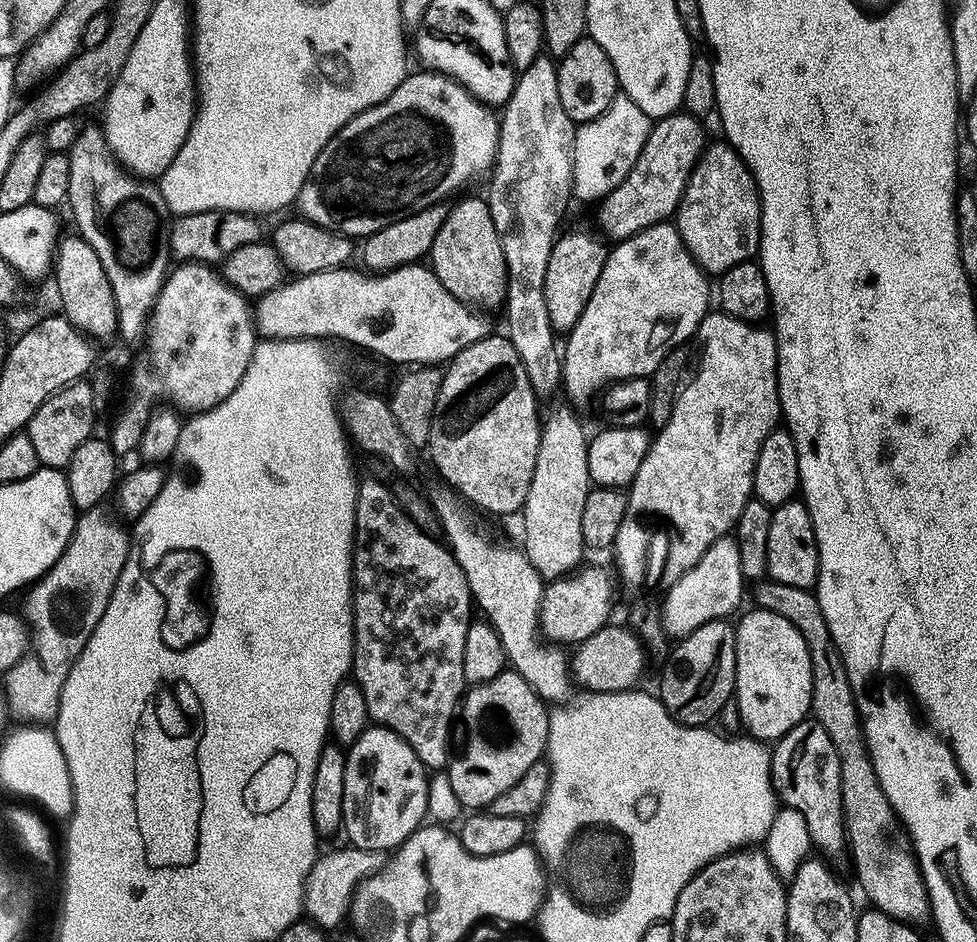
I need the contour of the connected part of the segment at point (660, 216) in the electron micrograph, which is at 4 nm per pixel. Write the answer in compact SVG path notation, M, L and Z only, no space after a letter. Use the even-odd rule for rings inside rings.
M684 110L653 123L630 174L599 201L596 224L601 229L596 228L609 241L629 240L634 234L675 217L676 207L690 182L690 174L706 147L704 128L700 124L703 123L697 117Z

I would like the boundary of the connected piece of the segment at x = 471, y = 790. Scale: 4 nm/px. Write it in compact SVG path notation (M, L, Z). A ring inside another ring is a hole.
M505 670L485 684L477 684L465 691L458 709L459 723L460 720L464 723L458 728L460 749L451 753L446 769L461 809L487 809L494 798L498 798L498 794L506 794L506 790L510 790L510 786L514 786L530 766L541 763L548 747L548 714L545 701L514 670Z

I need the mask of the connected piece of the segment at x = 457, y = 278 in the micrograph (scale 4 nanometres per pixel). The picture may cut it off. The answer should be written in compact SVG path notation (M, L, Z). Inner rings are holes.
M468 196L449 207L446 222L442 222L442 230L438 230L432 243L430 267L442 282L442 286L450 290L450 294L454 294L454 298L458 298L463 304L489 310L488 308L494 307L495 304L497 307L503 301L504 290L508 287L508 267L504 261L502 242L498 238L494 218L490 218L487 199L480 197L479 200L476 196Z

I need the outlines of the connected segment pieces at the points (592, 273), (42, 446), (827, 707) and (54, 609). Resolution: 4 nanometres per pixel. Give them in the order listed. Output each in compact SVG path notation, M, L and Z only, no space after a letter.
M574 230L559 235L552 245L550 261L546 266L543 294L553 331L564 334L572 330L586 308L598 278L601 277L602 267L608 260L610 248L597 233L594 234Z
M86 383L67 384L49 400L42 402L34 418L30 418L26 431L30 442L34 442L34 451L37 452L43 467L67 469L70 458L74 458L74 450L78 450L78 446L82 446L82 442L86 442L93 435L98 397L93 385Z
M765 578L763 580L755 581L750 588L750 600L753 600L753 605L756 608L764 608L768 612L774 614L782 614L782 618L786 618L786 622L794 622L794 626L798 626L798 630L802 634L802 638L806 638L806 650L810 650L810 666L812 667L812 706L810 709L811 715L815 721L820 723L830 736L830 740L834 744L834 748L837 750L838 762L841 763L841 800L842 810L844 811L844 826L845 834L847 836L847 855L852 858L852 868L856 871L856 880L860 883L860 888L864 891L864 896L869 900L871 907L878 912L885 912L890 918L900 920L903 924L910 924L913 926L921 926L920 924L929 923L932 920L932 907L930 906L930 898L928 897L928 891L924 885L924 879L920 873L920 863L916 860L916 852L912 848L912 839L908 836L908 829L905 828L903 822L896 817L896 811L894 806L890 806L890 798L886 798L886 794L882 794L882 786L878 782L878 774L874 774L874 766L870 762L870 754L868 753L868 747L864 741L864 727L860 724L860 715L856 709L856 695L854 690L850 686L850 678L846 674L846 666L844 665L844 659L842 654L838 650L838 646L834 642L834 638L830 634L830 626L826 626L826 618L822 614L822 606L818 602L815 591L810 588L799 588L798 586L786 586L786 582L778 582L771 578Z
M103 507L85 508L77 515L66 550L56 565L31 585L24 600L22 615L30 629L30 647L9 672L3 673L2 692L8 698L9 713L21 716L21 721L29 725L44 726L55 721L62 686L66 686L74 662L78 662L86 642L90 642L90 634L102 622L102 614L110 606L114 586L128 561L130 539L125 525L111 511L104 511Z

